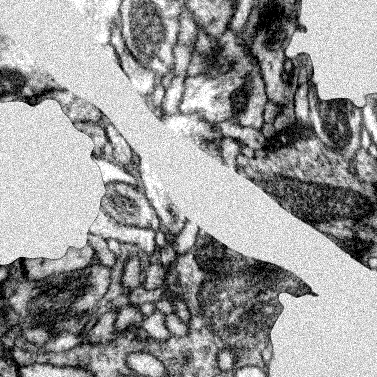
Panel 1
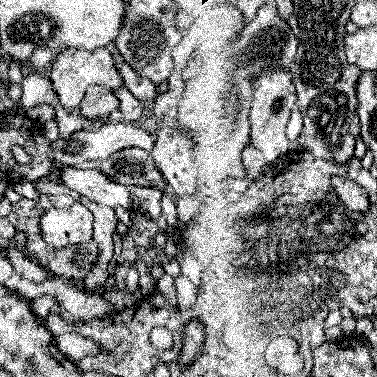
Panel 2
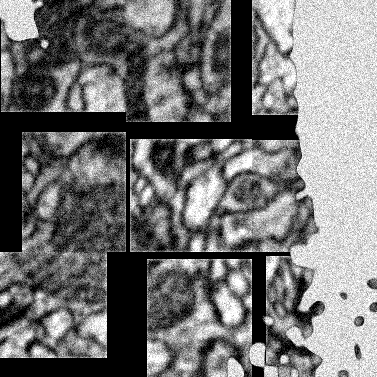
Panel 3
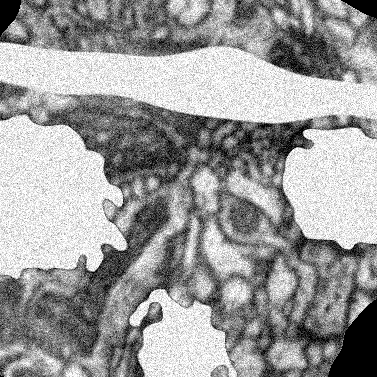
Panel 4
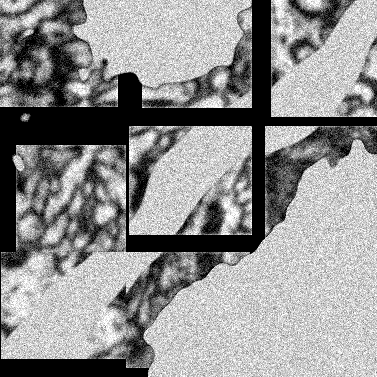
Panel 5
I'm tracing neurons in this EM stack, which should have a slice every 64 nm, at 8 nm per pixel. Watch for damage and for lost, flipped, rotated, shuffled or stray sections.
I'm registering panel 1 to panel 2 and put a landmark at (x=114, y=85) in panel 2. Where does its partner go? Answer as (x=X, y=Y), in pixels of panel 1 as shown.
(x=97, y=118)

